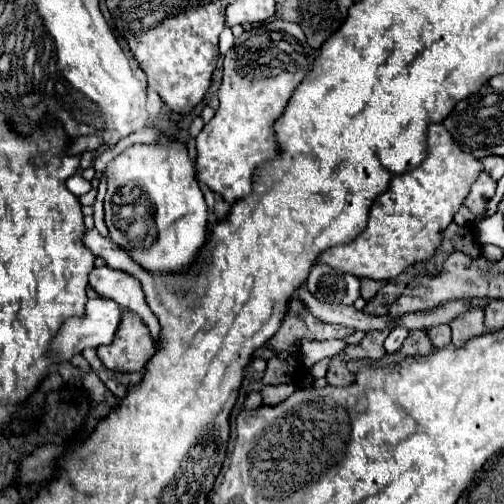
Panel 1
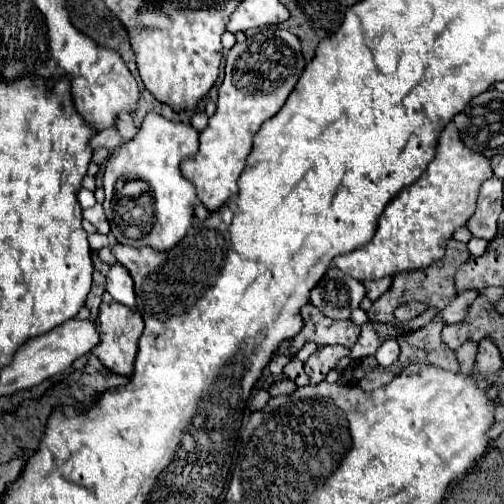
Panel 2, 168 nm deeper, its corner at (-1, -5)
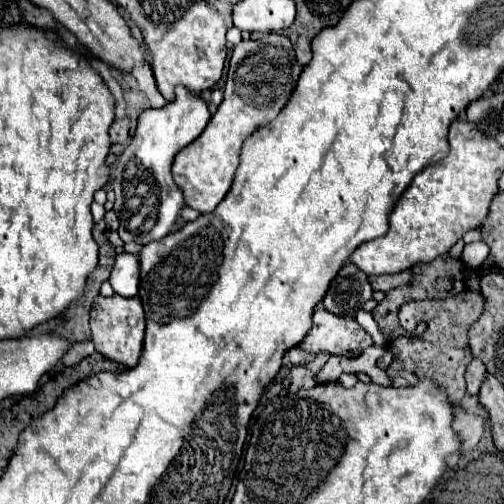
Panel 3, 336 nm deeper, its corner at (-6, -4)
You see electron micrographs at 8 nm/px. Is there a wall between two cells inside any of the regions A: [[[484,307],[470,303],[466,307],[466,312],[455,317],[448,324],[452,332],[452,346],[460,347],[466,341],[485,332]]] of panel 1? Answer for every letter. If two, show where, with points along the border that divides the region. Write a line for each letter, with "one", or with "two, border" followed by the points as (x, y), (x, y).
A: one

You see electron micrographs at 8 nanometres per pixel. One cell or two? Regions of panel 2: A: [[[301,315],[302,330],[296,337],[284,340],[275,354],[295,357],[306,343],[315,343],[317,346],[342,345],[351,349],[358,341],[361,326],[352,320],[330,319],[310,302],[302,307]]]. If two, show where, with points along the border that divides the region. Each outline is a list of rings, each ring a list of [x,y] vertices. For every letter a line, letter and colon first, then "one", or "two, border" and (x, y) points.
A: one

